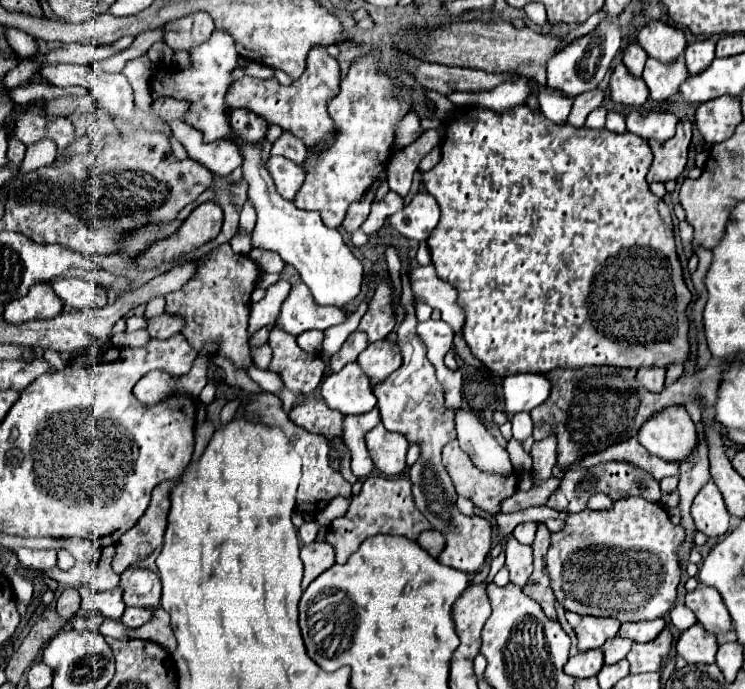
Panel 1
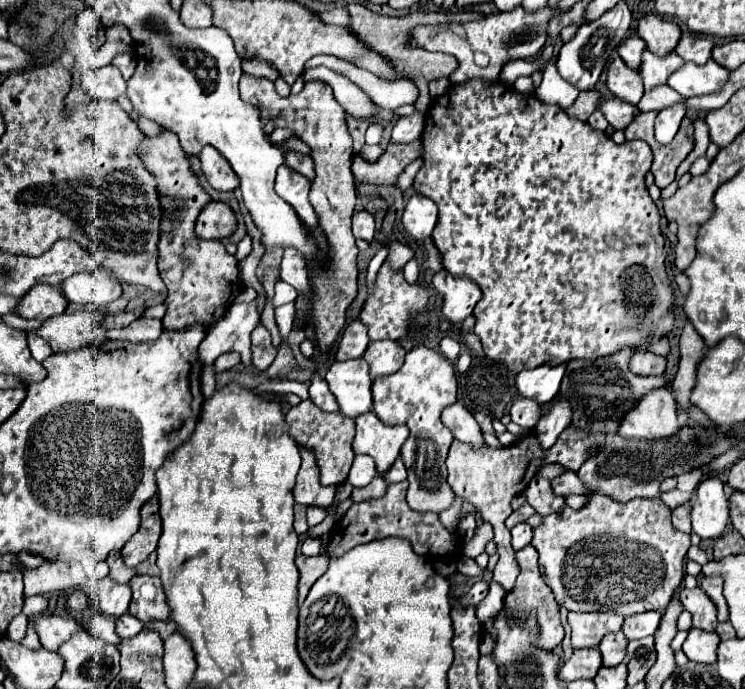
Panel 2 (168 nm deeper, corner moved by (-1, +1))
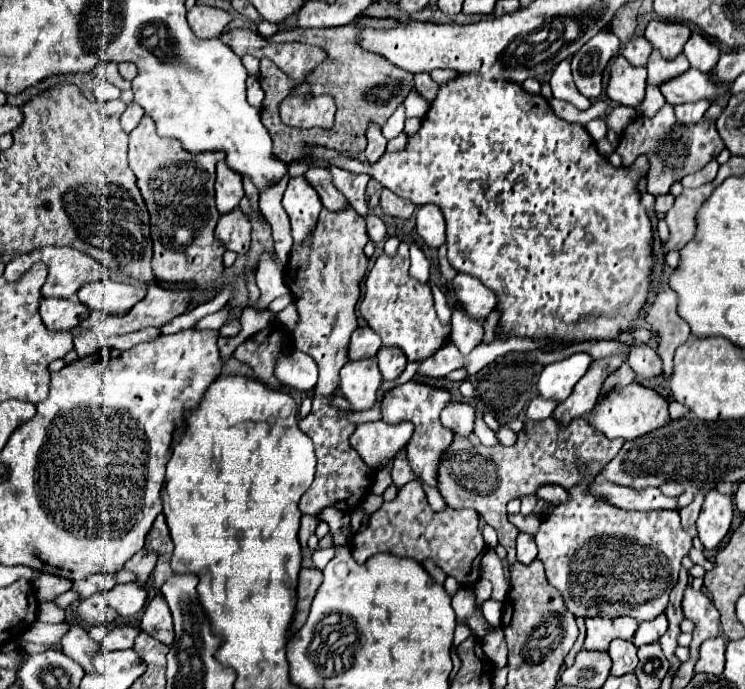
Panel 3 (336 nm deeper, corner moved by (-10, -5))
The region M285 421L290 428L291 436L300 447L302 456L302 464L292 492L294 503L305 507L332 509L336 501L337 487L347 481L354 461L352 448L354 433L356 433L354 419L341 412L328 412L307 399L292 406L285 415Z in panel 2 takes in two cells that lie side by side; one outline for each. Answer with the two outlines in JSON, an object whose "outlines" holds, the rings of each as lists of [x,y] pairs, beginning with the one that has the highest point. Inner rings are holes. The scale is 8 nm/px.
{"outlines":[[[[307,399],[292,406],[285,415],[285,421],[287,421],[290,434],[298,447],[313,451],[321,486],[339,487],[340,484],[347,481],[354,461],[352,448],[354,433],[356,433],[354,419],[341,412],[328,412],[328,410],[316,406],[312,400]]],[[[300,448],[300,454],[302,464],[299,467],[292,492],[294,503],[305,507],[332,509],[336,501],[337,487],[321,486],[313,451]]]]}

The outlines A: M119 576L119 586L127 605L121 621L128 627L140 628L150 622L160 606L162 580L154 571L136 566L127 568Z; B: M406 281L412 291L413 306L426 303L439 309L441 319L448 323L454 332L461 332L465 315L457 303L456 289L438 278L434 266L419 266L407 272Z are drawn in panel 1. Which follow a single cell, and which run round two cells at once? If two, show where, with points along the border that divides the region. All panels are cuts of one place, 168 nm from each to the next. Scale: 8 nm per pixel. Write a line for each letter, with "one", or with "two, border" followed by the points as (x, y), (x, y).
A: two, border (127, 606), (149, 606), (155, 608)
B: one

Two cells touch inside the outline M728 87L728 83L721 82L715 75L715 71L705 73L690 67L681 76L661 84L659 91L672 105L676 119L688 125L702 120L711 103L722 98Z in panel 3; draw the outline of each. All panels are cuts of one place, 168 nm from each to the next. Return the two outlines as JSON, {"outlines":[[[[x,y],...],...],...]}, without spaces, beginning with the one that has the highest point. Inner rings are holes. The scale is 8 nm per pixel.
{"outlines":[[[[690,67],[681,76],[661,84],[659,91],[662,91],[667,103],[673,107],[704,99],[716,102],[728,92],[728,87],[728,83],[721,82],[715,75],[715,71],[705,73]]],[[[698,100],[696,102],[673,106],[676,119],[682,124],[695,124],[703,119],[704,113],[711,106],[709,100]]]]}

